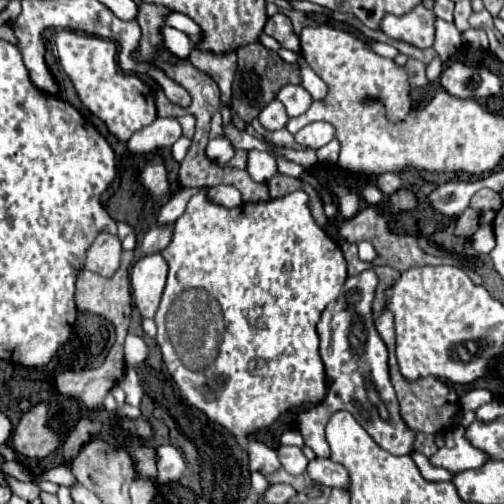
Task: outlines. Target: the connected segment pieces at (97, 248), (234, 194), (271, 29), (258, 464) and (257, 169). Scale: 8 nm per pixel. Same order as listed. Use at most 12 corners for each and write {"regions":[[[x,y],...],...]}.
{"regions":[[[100,233],[84,269],[112,277],[120,265],[118,237]],[[216,185],[208,197],[224,207],[240,207],[242,195],[232,185]],[[286,15],[270,17],[264,33],[282,47],[300,51],[300,39]],[[248,441],[250,471],[264,477],[282,465],[276,451]],[[248,151],[246,171],[254,181],[268,183],[278,173],[266,151]]]}

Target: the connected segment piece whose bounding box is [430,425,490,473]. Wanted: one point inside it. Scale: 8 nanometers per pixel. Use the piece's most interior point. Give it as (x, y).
(458, 454)

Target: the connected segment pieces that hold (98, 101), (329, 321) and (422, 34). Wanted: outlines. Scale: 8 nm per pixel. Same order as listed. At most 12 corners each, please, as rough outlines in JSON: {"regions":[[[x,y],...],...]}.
{"regions":[[[60,29],[50,47],[120,141],[156,119],[154,91],[114,41]],[[378,275],[348,277],[318,323],[328,395],[298,415],[324,455],[324,427],[352,413],[382,449],[410,455],[388,349],[374,327]],[[434,11],[384,15],[380,29],[416,47],[434,43]]]}

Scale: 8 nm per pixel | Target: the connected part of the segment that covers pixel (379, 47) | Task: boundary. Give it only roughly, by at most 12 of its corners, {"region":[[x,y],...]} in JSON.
{"region":[[370,43],[370,49],[382,57],[394,59],[398,49],[386,43]]}

